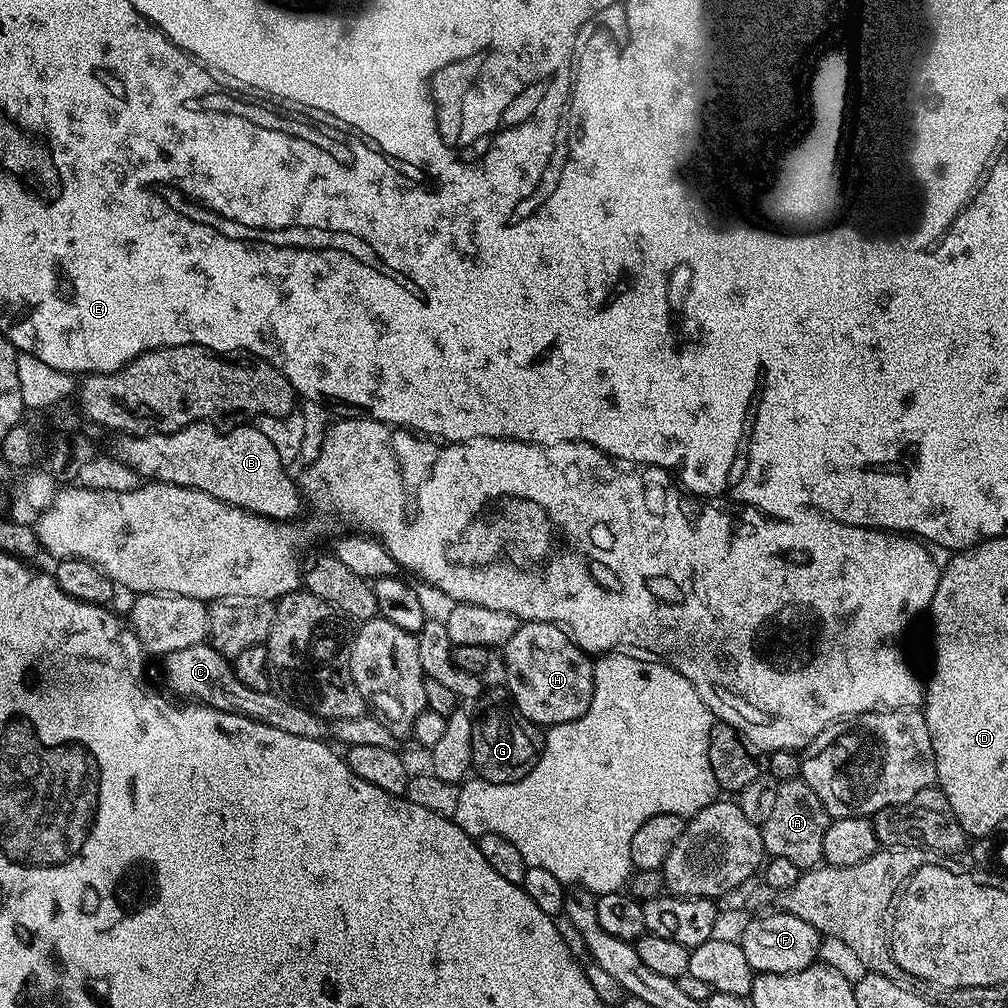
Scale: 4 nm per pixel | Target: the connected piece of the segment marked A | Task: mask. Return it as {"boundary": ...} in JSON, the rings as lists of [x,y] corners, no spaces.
{"boundary":[[[782,780],[770,818],[766,818],[762,826],[765,853],[769,857],[786,858],[802,870],[815,868],[824,858],[822,842],[829,823],[828,808],[822,806],[822,798],[818,798],[818,794],[814,794],[804,780]]]}

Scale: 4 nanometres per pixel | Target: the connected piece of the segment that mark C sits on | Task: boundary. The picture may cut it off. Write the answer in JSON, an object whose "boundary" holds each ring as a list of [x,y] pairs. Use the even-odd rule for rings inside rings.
{"boundary":[[[207,642],[171,652],[169,656],[163,657],[162,664],[164,664],[164,680],[169,688],[167,691],[177,692],[180,695],[177,697],[185,701],[209,704],[218,712],[233,712],[246,717],[247,720],[256,720],[260,724],[274,726],[274,730],[286,730],[286,734],[294,734],[298,738],[318,741],[325,739],[326,724],[323,719],[287,703],[284,697],[275,691],[263,692],[250,690],[250,686],[242,686],[242,682],[238,682],[235,667],[230,663],[229,657],[214,650]]]}

